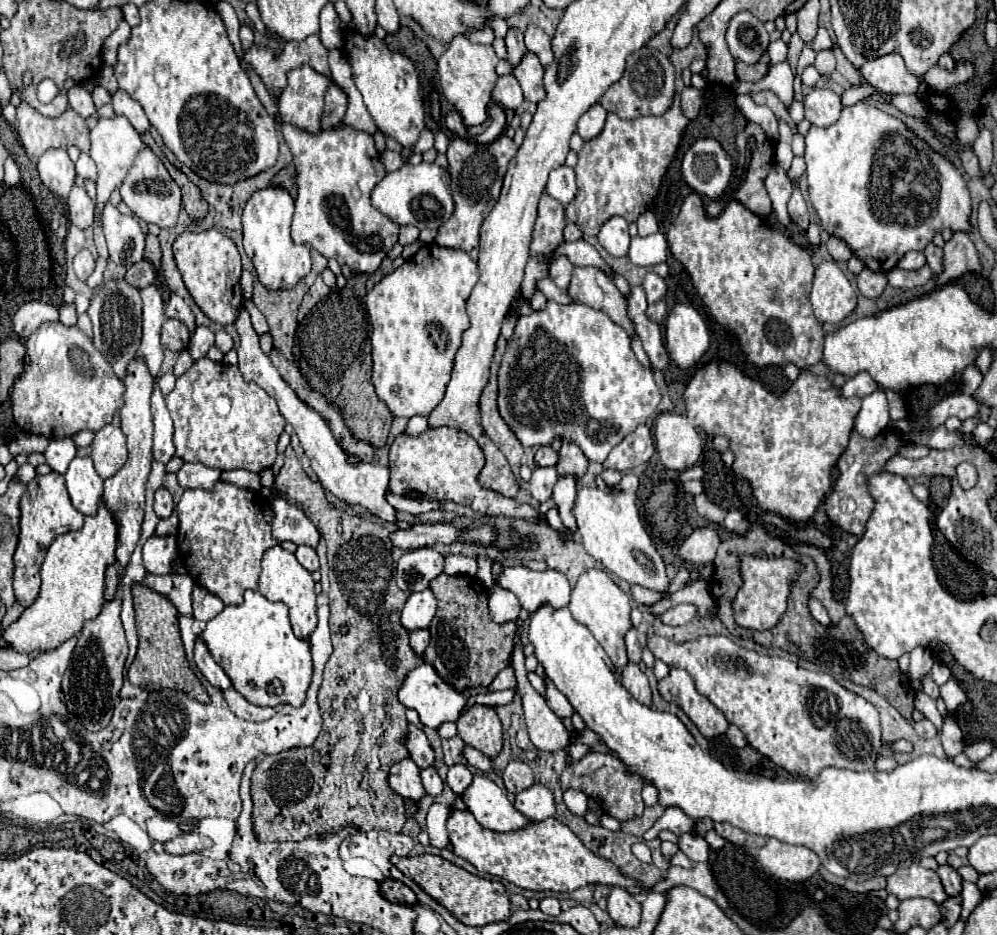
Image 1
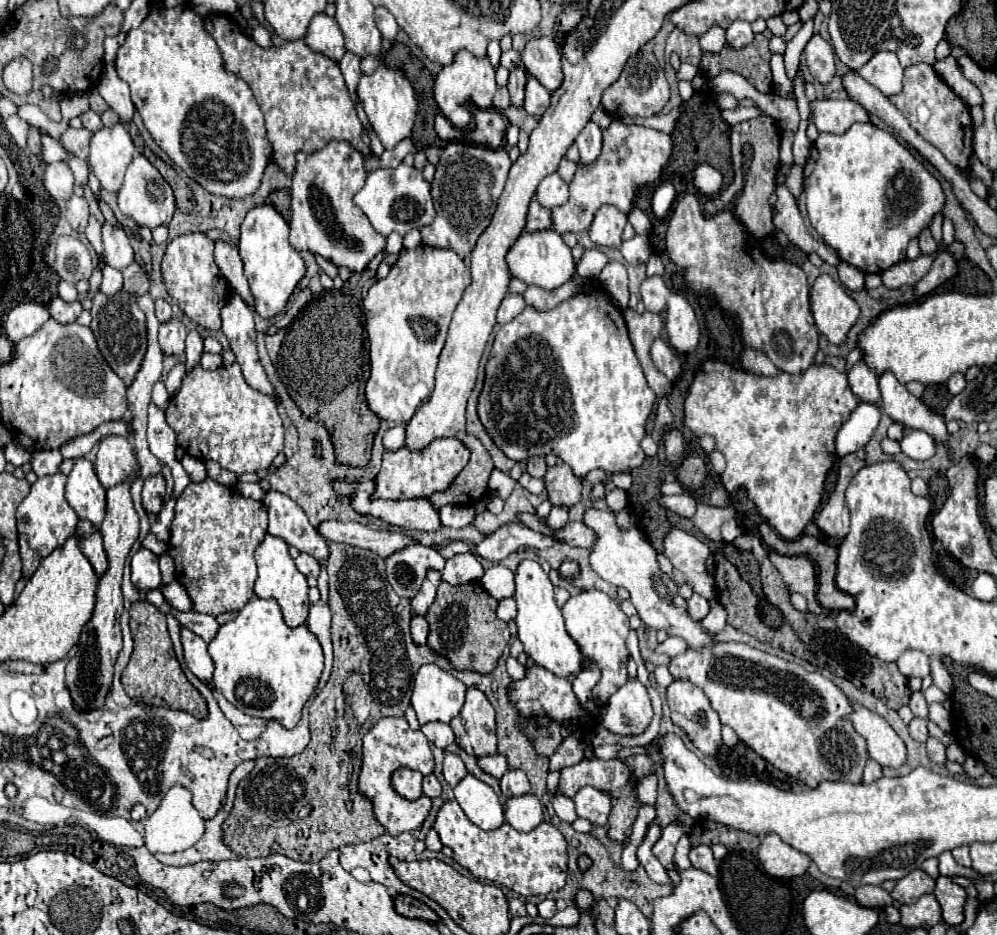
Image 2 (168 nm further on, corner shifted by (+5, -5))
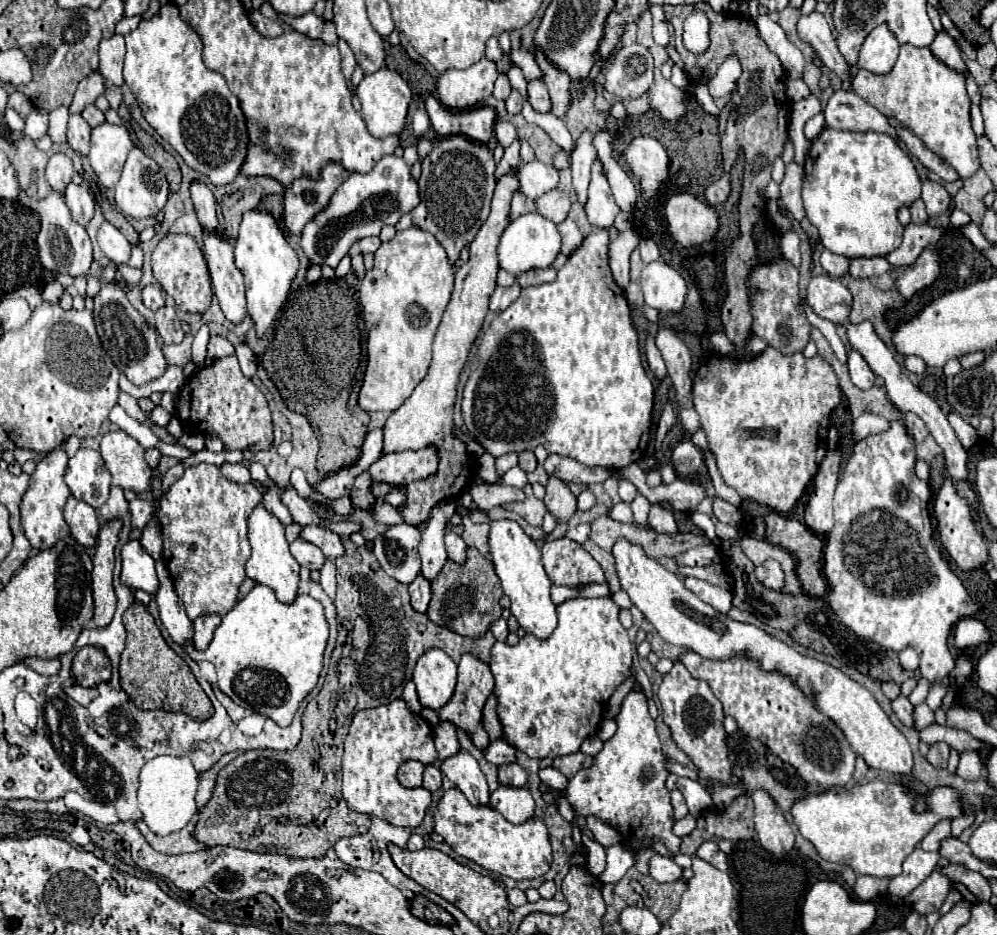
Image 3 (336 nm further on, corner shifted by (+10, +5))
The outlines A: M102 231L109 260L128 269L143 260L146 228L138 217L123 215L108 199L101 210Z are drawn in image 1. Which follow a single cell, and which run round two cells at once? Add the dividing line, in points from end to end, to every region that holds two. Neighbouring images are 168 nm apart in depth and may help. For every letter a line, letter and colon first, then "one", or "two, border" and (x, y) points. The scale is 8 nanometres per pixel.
A: one

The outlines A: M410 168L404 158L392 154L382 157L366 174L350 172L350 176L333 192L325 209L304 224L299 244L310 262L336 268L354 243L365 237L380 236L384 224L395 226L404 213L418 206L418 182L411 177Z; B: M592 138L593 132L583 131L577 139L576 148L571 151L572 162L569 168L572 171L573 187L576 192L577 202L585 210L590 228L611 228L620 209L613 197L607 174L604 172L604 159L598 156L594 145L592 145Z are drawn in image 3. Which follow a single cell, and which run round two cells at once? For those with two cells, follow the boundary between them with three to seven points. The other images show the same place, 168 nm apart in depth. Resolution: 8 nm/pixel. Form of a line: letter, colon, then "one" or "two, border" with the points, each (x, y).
A: one
B: two, border (598, 156), (591, 162), (587, 200), (584, 208)

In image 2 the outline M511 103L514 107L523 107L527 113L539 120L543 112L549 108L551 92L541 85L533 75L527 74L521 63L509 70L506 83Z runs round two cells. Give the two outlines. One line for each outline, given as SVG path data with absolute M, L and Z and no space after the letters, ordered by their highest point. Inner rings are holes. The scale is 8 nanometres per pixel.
M521 63L515 64L515 66L509 70L506 87L509 90L511 103L514 107L518 108L523 106L527 76L527 70L525 70Z
M528 74L525 84L523 108L527 113L539 120L543 112L549 108L551 92L541 85L539 80Z

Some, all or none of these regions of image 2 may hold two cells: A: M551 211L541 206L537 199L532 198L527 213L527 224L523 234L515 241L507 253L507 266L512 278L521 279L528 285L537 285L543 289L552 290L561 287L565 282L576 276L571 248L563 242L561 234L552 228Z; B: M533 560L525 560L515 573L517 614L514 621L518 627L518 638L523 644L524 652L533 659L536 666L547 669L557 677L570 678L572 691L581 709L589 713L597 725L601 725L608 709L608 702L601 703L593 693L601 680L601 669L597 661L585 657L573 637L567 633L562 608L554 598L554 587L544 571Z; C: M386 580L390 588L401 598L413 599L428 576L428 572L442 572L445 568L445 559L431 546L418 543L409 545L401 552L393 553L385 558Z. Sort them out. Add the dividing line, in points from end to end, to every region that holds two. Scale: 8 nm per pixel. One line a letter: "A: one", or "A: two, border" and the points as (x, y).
A: two, border (551, 228), (537, 230), (524, 232)
B: one
C: one

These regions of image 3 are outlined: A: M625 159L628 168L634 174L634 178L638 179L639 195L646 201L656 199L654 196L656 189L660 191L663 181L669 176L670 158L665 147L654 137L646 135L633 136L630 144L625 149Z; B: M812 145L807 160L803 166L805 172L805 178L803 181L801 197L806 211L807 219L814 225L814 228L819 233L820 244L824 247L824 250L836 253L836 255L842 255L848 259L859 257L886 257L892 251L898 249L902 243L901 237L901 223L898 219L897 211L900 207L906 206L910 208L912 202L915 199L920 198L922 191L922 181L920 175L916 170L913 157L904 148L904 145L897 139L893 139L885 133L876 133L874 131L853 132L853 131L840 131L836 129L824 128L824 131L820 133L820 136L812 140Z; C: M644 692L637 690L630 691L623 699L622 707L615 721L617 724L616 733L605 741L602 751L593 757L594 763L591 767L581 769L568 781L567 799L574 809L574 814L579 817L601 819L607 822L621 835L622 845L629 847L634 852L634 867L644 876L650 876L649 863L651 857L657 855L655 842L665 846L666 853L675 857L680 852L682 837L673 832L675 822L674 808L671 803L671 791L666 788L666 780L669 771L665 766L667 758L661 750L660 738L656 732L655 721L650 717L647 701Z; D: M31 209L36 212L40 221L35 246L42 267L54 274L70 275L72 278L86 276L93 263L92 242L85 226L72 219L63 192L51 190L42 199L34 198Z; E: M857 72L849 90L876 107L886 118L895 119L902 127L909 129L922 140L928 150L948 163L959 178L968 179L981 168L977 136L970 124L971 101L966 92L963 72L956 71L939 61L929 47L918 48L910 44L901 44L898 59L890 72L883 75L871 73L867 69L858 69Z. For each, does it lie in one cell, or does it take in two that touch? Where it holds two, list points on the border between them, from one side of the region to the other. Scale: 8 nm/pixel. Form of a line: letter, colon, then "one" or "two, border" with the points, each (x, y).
A: one
B: one
C: one
D: one
E: one

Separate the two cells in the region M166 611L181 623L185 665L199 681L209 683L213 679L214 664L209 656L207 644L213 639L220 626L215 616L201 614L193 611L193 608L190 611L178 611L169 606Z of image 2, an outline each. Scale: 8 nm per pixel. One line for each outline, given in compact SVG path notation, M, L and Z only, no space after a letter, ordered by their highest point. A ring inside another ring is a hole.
M169 606L166 611L171 613L181 623L181 626L187 627L195 635L202 637L205 642L213 639L220 626L214 615L201 614L198 611L193 611L193 608L190 611L178 611L174 607Z
M181 626L181 641L183 643L184 662L187 668L202 683L212 681L214 664L213 659L209 656L208 642L205 642L202 637L198 637L193 631L183 626Z

